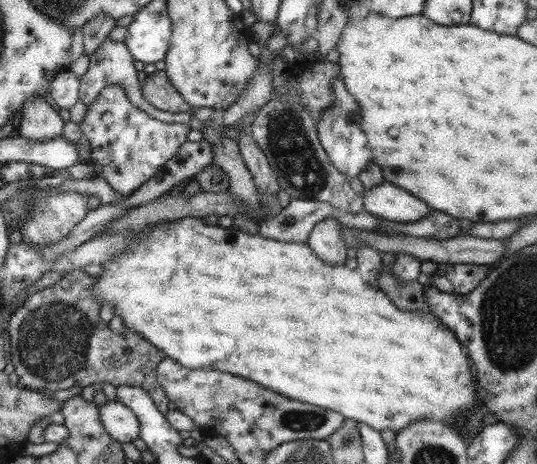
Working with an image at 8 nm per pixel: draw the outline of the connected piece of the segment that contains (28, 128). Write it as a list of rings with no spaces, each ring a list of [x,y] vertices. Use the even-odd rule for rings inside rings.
[[[34,95],[24,102],[18,132],[29,141],[49,141],[61,136],[62,120],[42,95]]]

